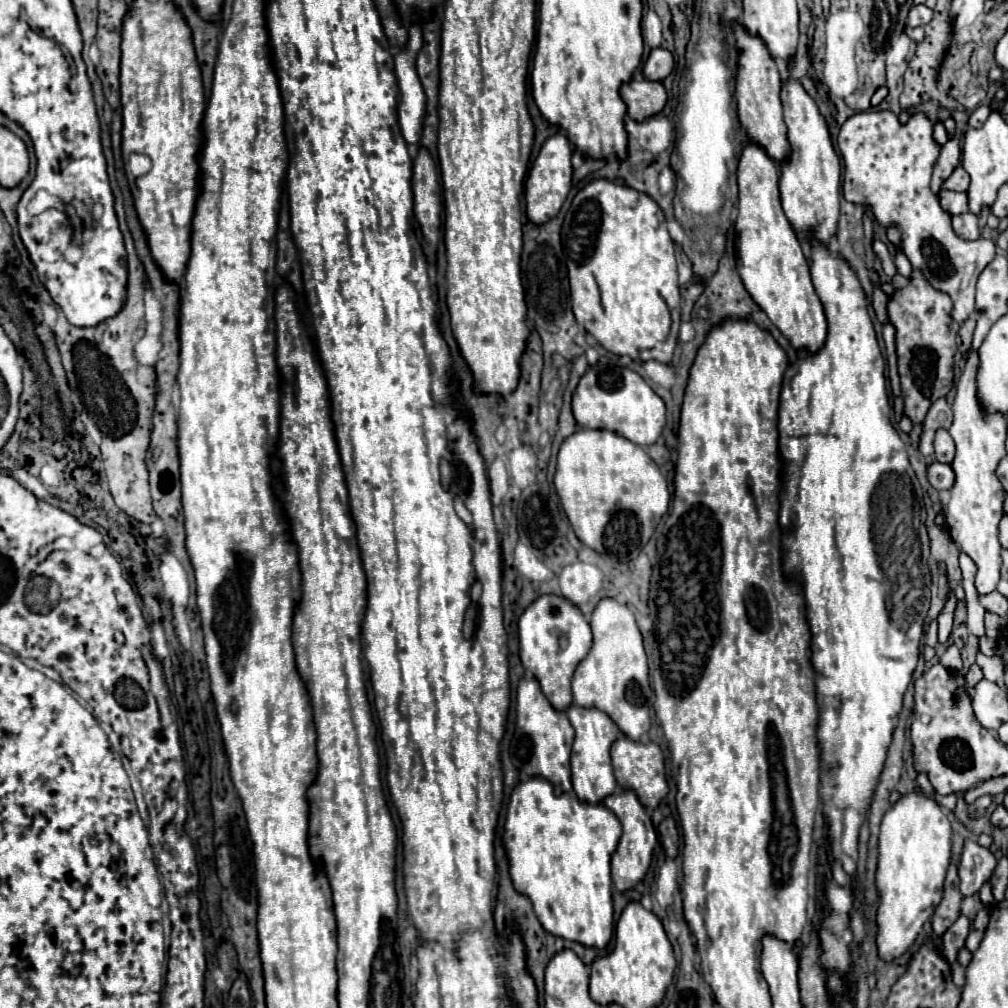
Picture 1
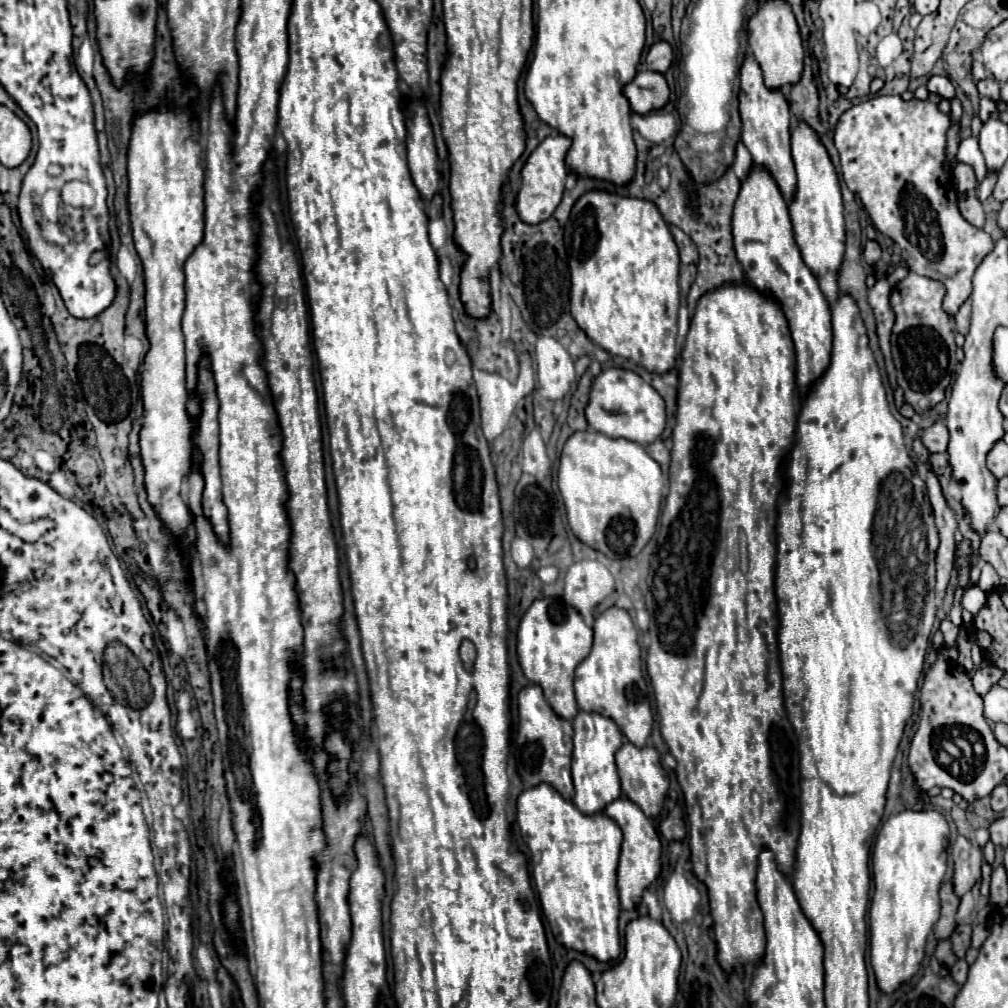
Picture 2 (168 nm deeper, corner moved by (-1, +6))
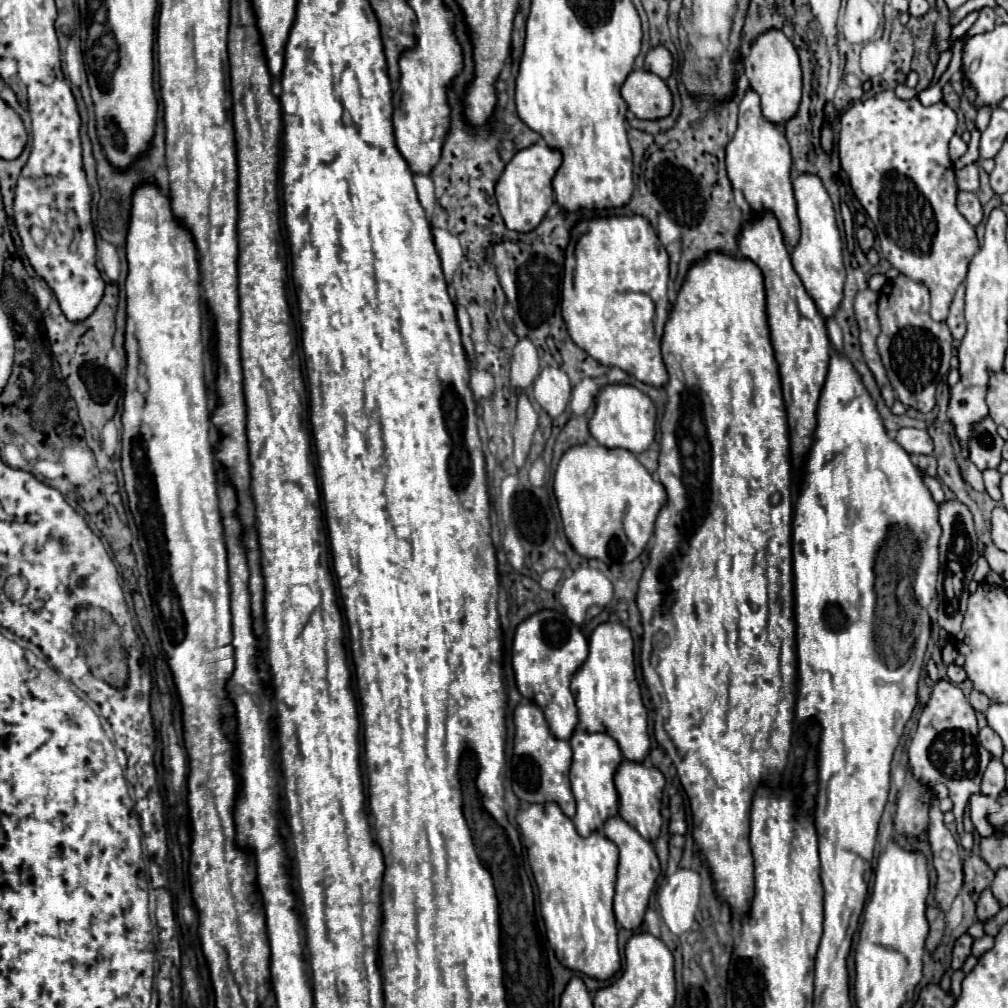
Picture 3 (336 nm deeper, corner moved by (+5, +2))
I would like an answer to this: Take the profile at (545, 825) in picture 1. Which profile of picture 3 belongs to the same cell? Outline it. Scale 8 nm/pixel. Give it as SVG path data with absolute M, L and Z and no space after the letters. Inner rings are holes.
M530 804L522 808L516 816L520 826L522 842L528 852L528 864L534 874L534 882L538 888L540 900L540 914L546 924L546 936L550 946L556 952L556 958L570 970L584 972L596 980L608 980L620 968L620 954L618 954L618 928L612 910L614 898L614 882L616 882L616 866L618 866L618 852L616 844L608 840L600 832L592 832L588 838L582 838L576 832L574 822L560 810L558 804Z

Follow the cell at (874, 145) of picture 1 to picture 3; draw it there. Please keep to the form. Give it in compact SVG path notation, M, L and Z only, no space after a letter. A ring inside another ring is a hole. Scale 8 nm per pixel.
M892 90L880 92L868 100L856 102L840 116L838 156L846 172L854 196L870 214L876 236L880 236L882 254L904 276L922 282L930 288L934 320L946 320L956 288L964 282L966 270L980 244L974 228L956 210L956 182L954 164L948 156L948 142L956 134L956 114L944 102L922 106L918 98L900 100Z

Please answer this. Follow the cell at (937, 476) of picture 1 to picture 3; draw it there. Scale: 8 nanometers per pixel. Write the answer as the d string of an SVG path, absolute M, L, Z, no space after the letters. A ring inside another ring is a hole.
M914 456L914 464L928 476L936 476L936 458L934 456Z

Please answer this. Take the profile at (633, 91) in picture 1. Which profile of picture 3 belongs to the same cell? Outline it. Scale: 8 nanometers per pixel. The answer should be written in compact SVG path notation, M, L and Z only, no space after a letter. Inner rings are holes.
M636 70L622 84L622 98L628 110L642 120L664 118L672 110L672 94L666 82L646 70Z

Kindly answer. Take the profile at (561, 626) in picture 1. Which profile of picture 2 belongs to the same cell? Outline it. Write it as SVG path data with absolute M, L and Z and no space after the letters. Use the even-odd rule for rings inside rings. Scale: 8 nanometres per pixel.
M540 598L526 610L518 626L518 660L524 676L542 686L548 704L564 720L572 720L578 714L574 698L574 670L588 656L592 648L592 628L588 628L582 616L560 598Z

